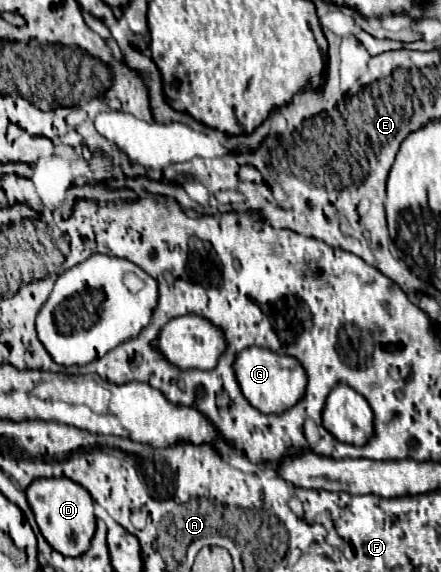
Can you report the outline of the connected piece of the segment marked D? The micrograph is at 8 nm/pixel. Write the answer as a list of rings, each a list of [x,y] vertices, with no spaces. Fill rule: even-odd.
[[[45,478],[45,480],[33,480],[33,484],[27,488],[27,500],[35,514],[37,526],[45,540],[63,556],[83,556],[89,546],[91,538],[95,534],[95,512],[93,512],[93,498],[91,494],[77,482],[69,478]],[[73,534],[77,534],[77,540],[73,540]]]

